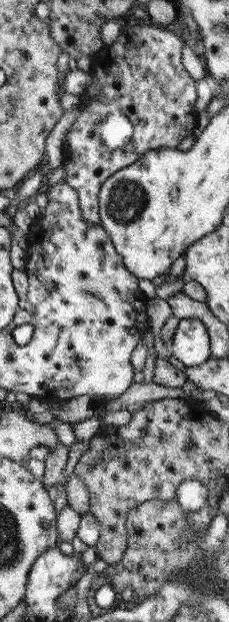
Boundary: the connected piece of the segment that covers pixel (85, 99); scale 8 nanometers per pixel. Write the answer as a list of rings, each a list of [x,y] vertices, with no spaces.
[[[139,22],[138,24],[124,24],[122,25],[121,33],[117,40],[110,45],[104,44],[98,54],[92,57],[92,82],[87,87],[87,90],[81,96],[81,114],[75,120],[75,123],[69,128],[65,134],[65,138],[62,144],[62,152],[64,156],[63,166],[65,166],[65,178],[64,182],[78,191],[81,199],[82,214],[85,219],[93,225],[97,225],[101,221],[101,211],[98,207],[98,193],[101,192],[102,184],[109,177],[113,177],[118,170],[126,169],[127,166],[131,166],[135,161],[139,161],[142,158],[143,153],[150,151],[157,151],[159,148],[175,149],[177,144],[187,138],[193,128],[197,126],[197,116],[195,116],[195,100],[197,100],[197,88],[195,88],[195,80],[187,74],[187,70],[183,68],[183,42],[181,38],[177,38],[172,31],[165,30],[162,26],[147,25],[145,22]]]

